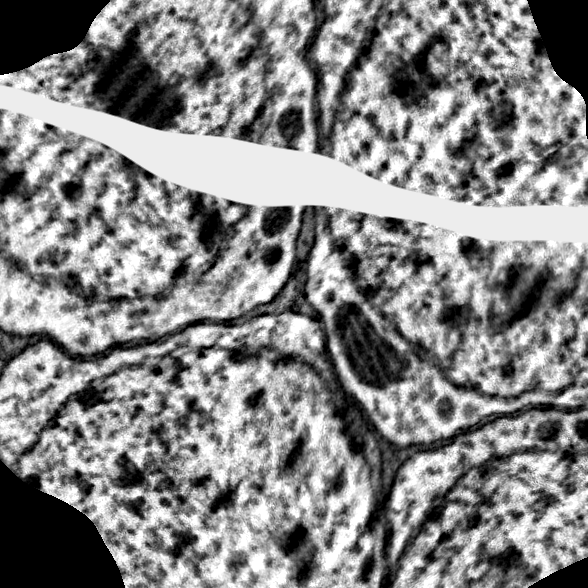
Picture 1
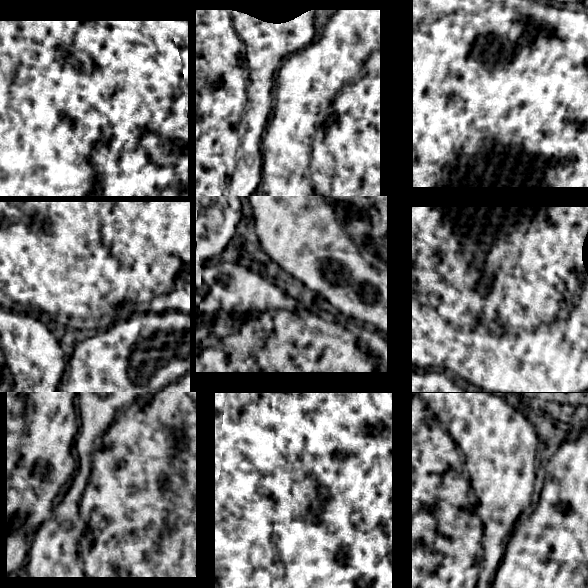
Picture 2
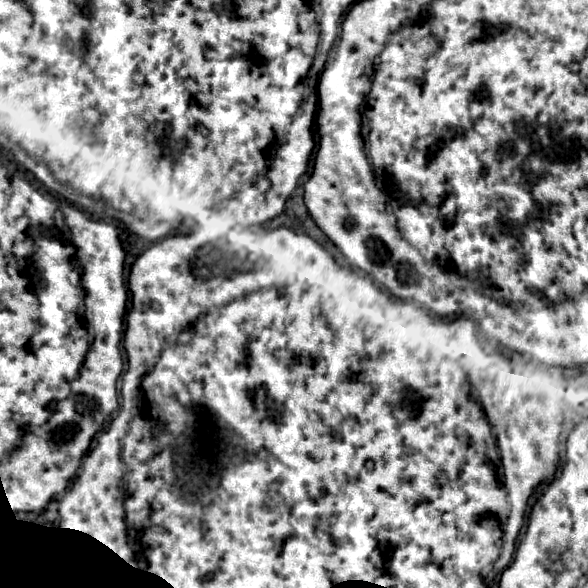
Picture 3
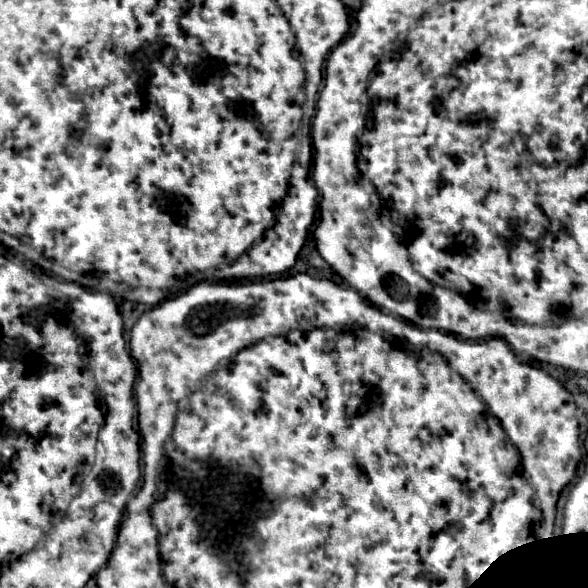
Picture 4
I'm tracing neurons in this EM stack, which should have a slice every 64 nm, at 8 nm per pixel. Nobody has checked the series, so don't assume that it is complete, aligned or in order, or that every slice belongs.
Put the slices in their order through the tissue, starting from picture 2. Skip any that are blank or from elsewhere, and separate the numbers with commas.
2, 1, 3, 4

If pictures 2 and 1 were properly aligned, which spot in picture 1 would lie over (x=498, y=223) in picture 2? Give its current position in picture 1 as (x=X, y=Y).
(x=153, y=82)

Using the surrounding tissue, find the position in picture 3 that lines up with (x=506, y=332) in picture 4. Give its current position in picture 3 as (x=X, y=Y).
(x=481, y=312)

